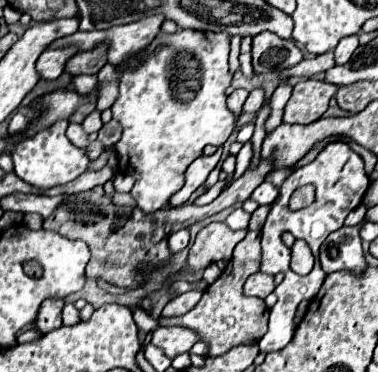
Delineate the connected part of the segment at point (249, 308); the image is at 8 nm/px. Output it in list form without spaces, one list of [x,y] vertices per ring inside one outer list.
[[[249,230],[247,236],[235,248],[235,254],[233,254],[231,262],[227,264],[227,268],[223,270],[223,274],[203,292],[203,298],[199,300],[199,304],[183,316],[175,316],[175,318],[159,316],[159,324],[161,326],[183,326],[183,328],[189,328],[195,334],[199,334],[199,340],[207,342],[207,346],[209,346],[207,356],[221,356],[241,344],[257,344],[263,338],[263,334],[267,332],[269,308],[267,308],[265,300],[255,298],[255,296],[253,298],[245,296],[243,284],[253,272],[259,270],[259,252],[261,252],[259,232]]]

